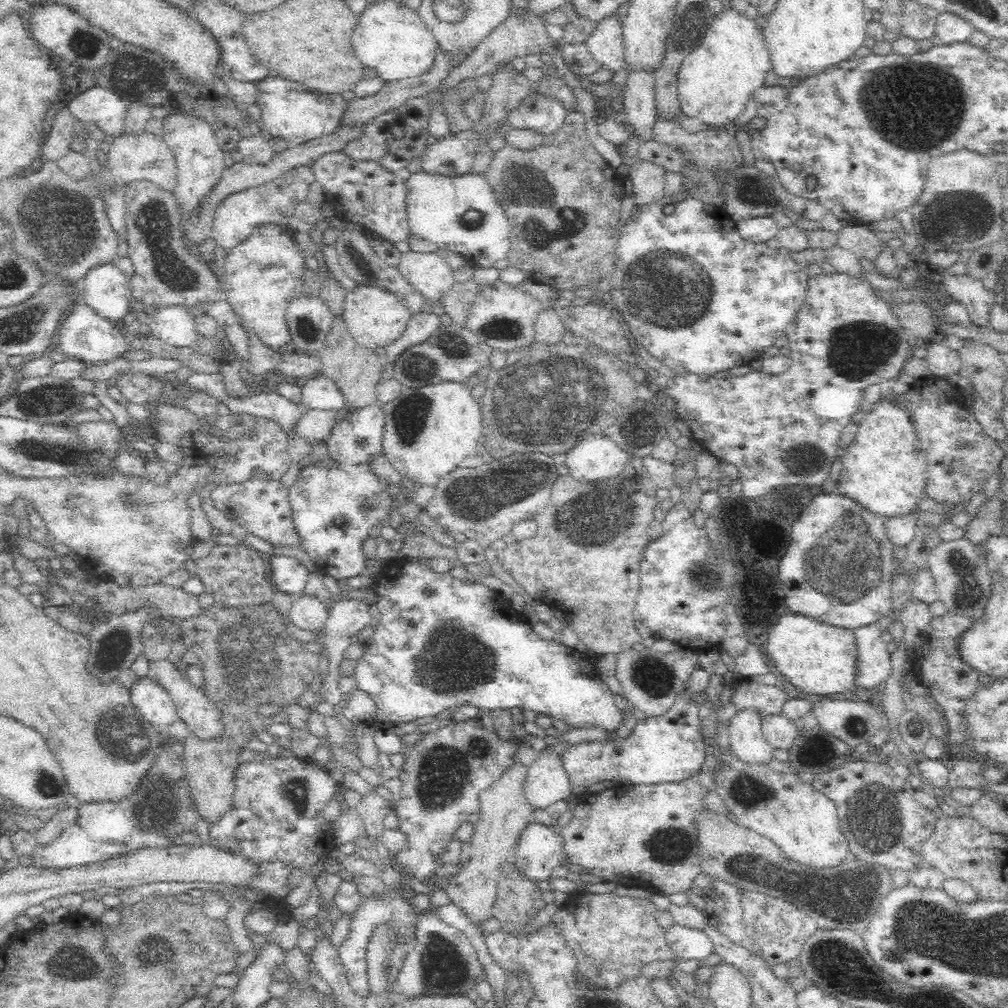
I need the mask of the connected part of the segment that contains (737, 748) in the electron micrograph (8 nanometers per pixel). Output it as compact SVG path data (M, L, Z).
M749 710L740 712L728 723L729 750L736 761L750 765L772 766L773 748L761 731L761 719Z

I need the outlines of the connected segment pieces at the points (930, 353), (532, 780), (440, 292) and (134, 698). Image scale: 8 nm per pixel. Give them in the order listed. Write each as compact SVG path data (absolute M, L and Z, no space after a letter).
M935 336L926 342L927 356L924 359L934 377L948 379L959 372L961 360L957 350L946 348Z
M550 749L540 753L538 760L527 769L523 797L532 810L546 810L552 804L572 797L561 759L552 755Z
M410 250L401 254L399 265L396 267L408 285L420 293L420 297L429 303L434 304L440 301L455 284L452 276L454 270L446 264L444 254L441 253L423 253Z
M140 678L131 689L130 698L143 724L148 728L166 729L179 720L170 694L150 678Z

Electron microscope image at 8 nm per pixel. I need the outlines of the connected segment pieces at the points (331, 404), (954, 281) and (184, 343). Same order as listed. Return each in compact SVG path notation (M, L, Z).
M316 374L302 384L301 402L306 408L338 411L345 406L340 389L326 375Z
M948 272L942 286L954 299L964 303L976 328L991 328L990 312L995 306L995 290L989 290L982 281L974 281L967 274L956 276Z
M160 305L153 310L152 315L149 332L164 345L180 348L193 346L196 342L199 332L187 308L180 305Z

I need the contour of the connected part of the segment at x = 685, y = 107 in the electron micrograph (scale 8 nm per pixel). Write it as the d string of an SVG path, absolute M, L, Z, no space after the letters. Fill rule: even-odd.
M732 9L722 10L712 19L696 48L680 63L677 95L681 119L698 119L703 127L732 129L732 123L746 110L752 93L766 80L771 58L763 33L754 20Z

